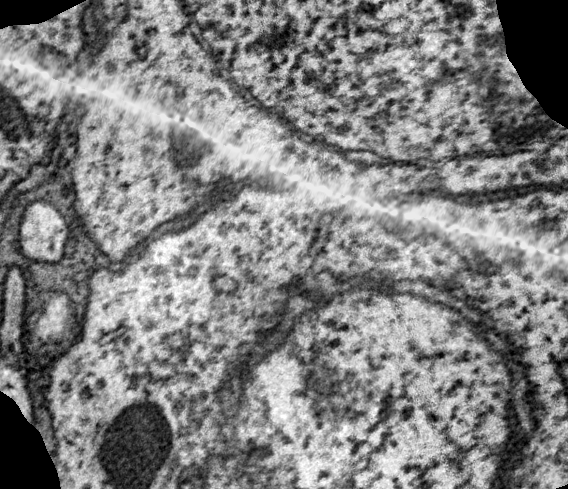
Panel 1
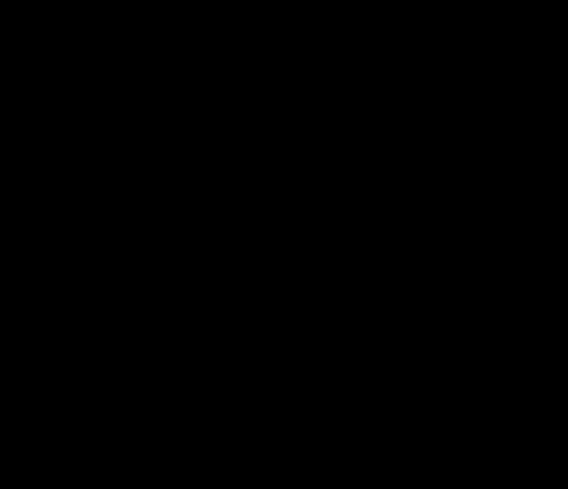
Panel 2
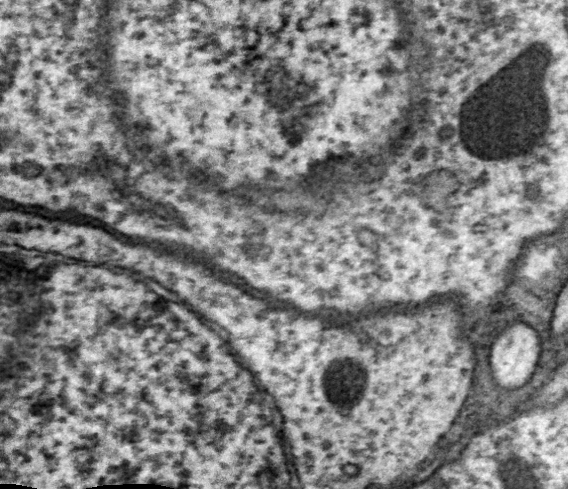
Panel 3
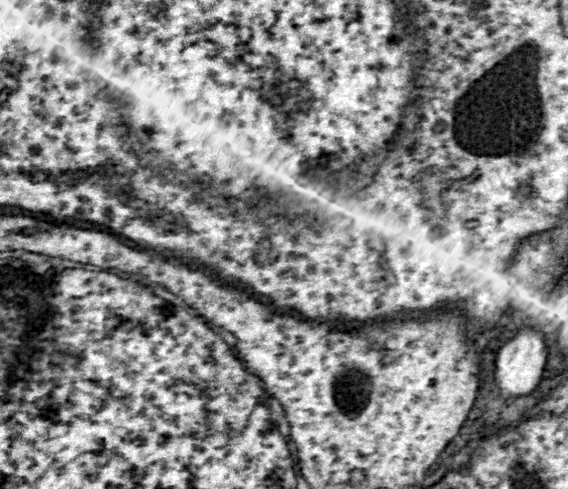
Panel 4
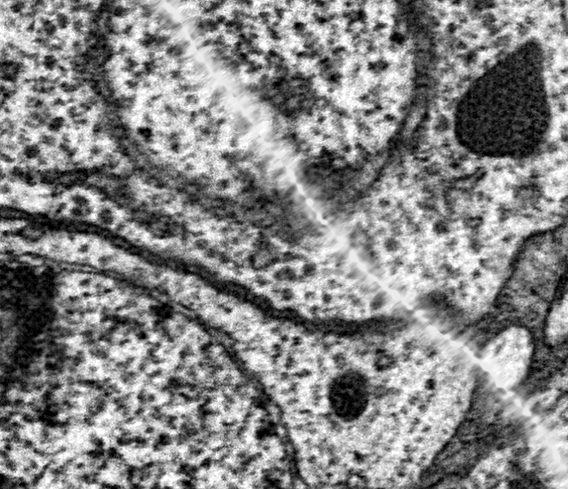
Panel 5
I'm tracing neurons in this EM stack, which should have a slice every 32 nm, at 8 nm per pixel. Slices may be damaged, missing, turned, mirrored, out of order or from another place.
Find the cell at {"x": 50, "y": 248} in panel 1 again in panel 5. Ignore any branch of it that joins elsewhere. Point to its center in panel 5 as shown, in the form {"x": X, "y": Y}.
{"x": 504, "y": 366}

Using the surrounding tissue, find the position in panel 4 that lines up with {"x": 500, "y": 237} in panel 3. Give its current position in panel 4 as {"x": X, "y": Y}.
{"x": 493, "y": 233}

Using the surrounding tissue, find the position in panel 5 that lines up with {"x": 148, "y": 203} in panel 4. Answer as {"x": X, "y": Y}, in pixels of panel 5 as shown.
{"x": 145, "y": 204}

